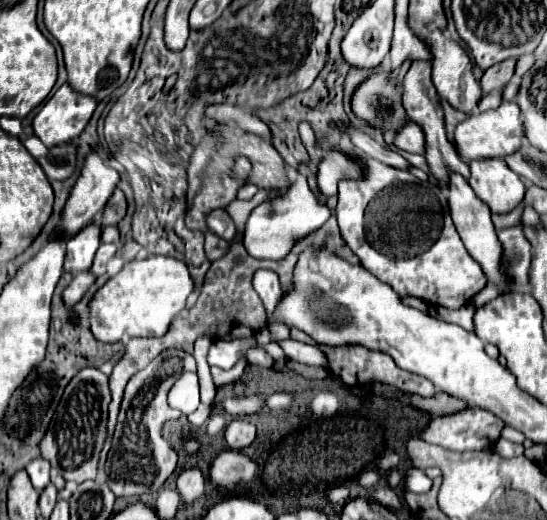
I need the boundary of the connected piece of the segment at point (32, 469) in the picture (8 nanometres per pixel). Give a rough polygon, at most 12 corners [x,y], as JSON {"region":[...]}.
{"region":[[42,456],[26,466],[38,492],[50,482],[50,462]]}

